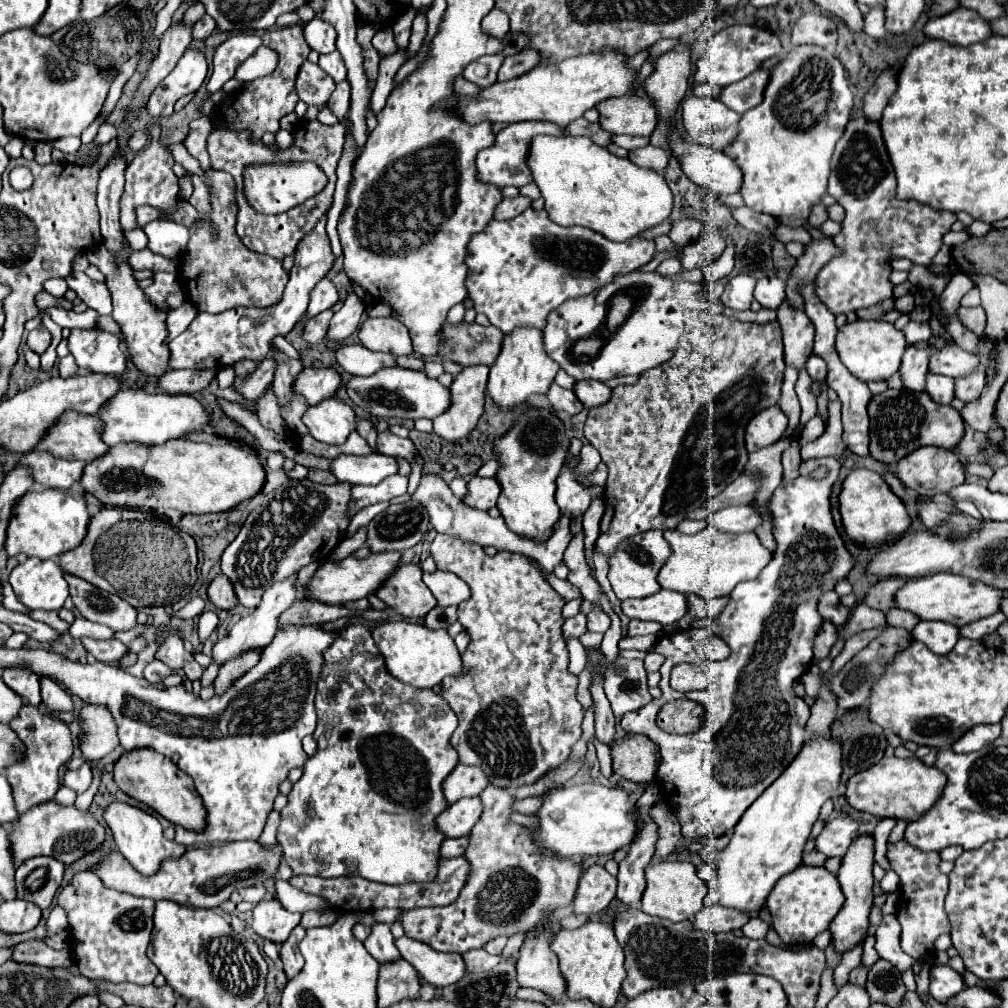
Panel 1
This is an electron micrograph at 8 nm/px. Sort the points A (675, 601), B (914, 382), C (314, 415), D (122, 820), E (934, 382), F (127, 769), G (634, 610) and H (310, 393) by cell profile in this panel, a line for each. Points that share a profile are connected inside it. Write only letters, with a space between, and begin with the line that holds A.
A G
B
C
D
E
F
H

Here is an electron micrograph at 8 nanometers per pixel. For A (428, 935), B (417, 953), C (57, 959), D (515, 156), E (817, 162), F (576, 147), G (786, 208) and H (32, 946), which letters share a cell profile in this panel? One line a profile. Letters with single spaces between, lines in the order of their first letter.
A
B
C H
D
E G
F

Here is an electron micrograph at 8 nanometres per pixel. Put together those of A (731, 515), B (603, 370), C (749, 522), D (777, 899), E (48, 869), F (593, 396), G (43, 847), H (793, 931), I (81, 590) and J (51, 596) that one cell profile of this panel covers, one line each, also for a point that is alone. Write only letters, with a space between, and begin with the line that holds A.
A C
B
D H
E
F
G
I
J

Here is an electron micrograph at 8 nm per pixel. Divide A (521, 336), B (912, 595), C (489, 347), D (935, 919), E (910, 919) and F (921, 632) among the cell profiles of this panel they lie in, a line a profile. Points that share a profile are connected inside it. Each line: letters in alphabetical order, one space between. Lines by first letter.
A
B
C
D E
F

